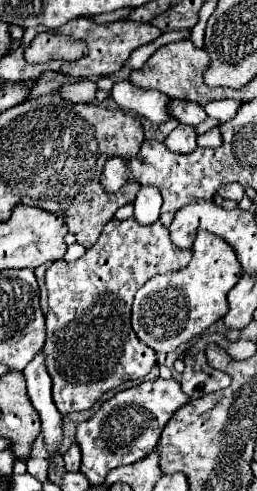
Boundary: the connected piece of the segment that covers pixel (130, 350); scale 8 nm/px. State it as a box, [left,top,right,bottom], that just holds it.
[44,219,192,415]

